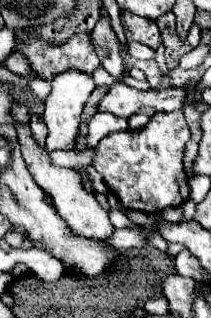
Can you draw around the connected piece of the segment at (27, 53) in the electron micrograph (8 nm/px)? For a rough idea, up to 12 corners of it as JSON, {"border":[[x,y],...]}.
{"border":[[16,32],[18,52],[34,76],[78,70],[92,76],[102,66],[88,32],[50,44]]}

